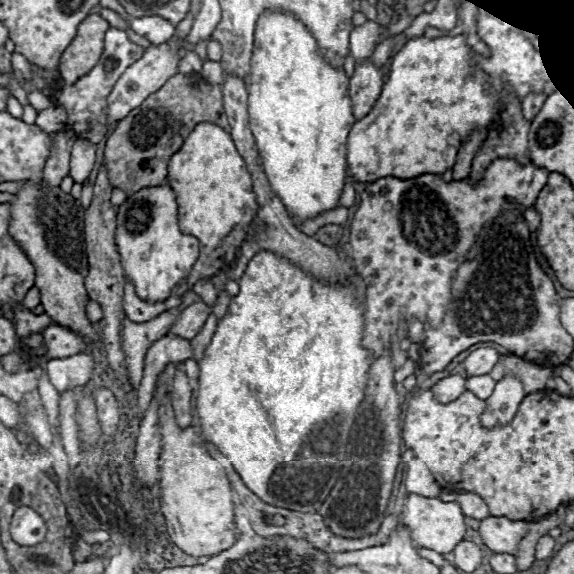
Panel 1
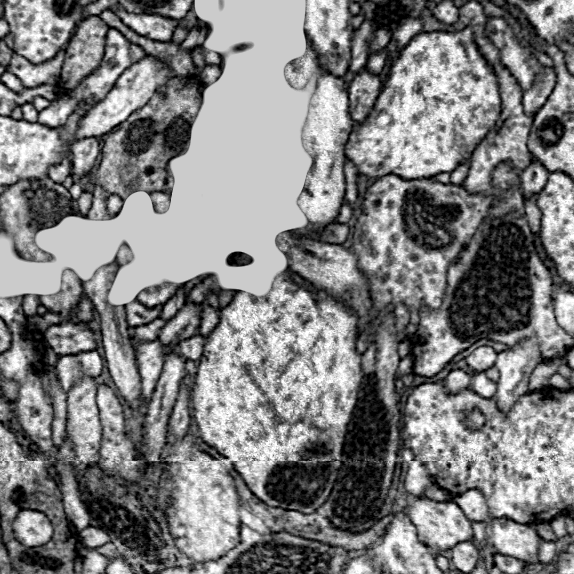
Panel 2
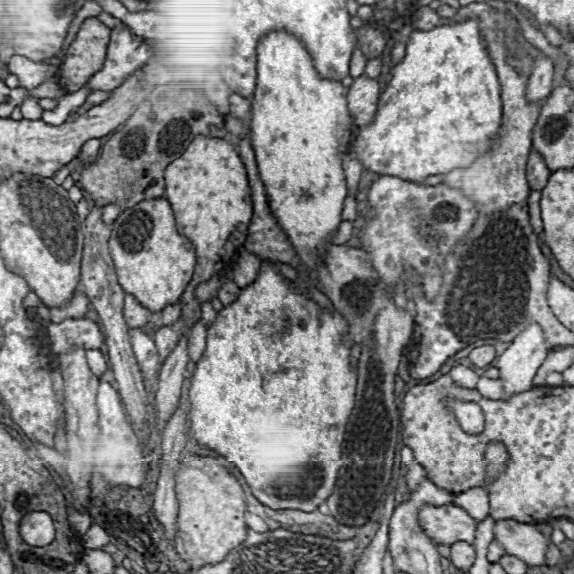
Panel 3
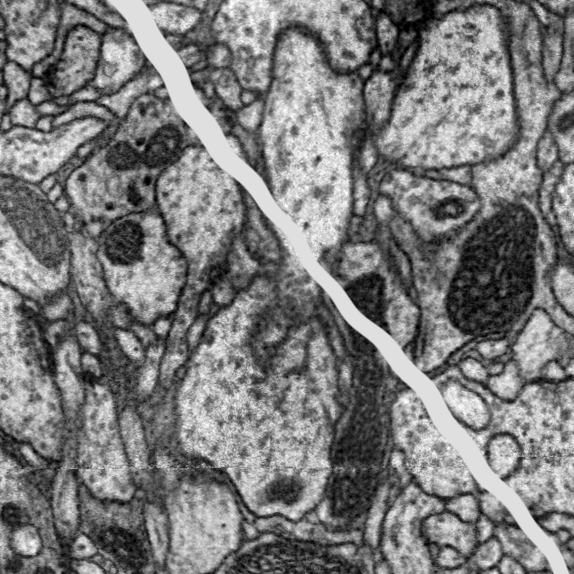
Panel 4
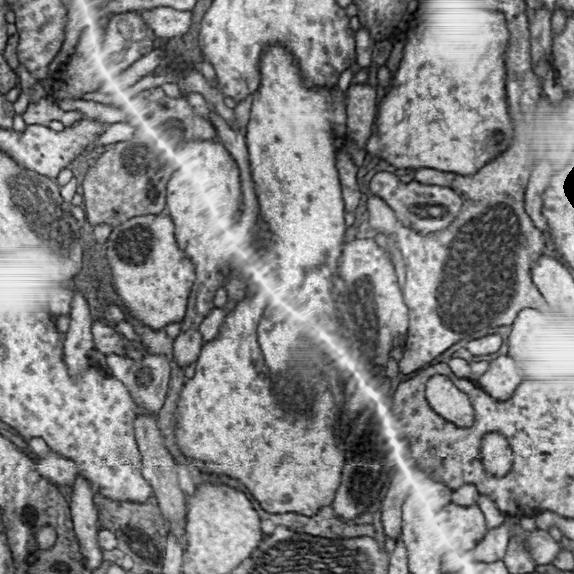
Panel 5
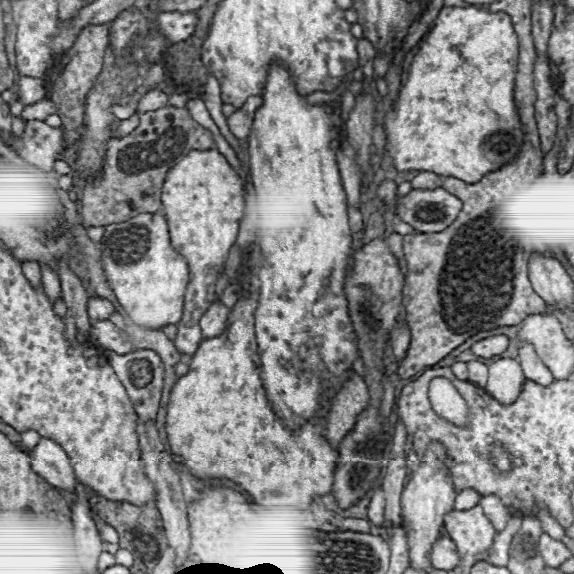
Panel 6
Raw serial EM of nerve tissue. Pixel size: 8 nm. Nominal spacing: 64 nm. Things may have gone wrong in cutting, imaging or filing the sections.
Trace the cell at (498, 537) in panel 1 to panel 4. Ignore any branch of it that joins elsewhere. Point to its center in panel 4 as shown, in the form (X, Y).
(533, 553)

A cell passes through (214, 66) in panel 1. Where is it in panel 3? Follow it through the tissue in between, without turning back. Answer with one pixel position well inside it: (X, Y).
(218, 93)

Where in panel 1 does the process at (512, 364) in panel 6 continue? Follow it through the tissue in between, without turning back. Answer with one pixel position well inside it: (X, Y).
(483, 385)

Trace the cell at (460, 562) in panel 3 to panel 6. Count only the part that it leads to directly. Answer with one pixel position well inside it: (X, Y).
(444, 556)

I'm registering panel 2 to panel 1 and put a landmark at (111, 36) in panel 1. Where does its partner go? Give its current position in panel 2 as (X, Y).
(111, 36)

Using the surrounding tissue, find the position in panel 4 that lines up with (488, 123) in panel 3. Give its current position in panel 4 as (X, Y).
(499, 116)

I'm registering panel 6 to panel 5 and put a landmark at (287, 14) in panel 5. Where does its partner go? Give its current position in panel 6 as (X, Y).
(290, 19)

